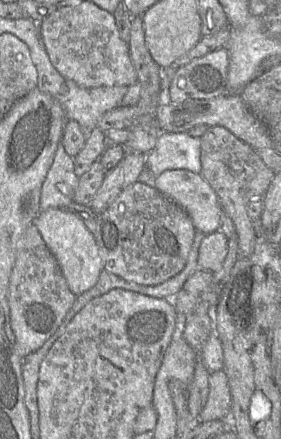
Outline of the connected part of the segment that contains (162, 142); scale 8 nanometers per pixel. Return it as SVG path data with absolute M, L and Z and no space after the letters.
M161 132L154 148L147 154L146 168L157 178L162 172L186 169L201 173L201 139L187 132Z

